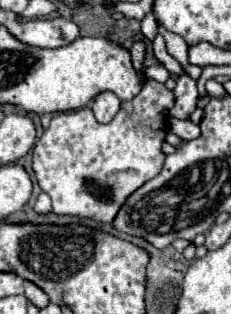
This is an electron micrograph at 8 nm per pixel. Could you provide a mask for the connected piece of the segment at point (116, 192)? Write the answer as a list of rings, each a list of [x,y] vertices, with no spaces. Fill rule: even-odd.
[[[133,41],[131,59],[135,71],[143,77],[143,87],[131,101],[121,101],[121,109],[113,121],[99,123],[89,107],[65,111],[51,119],[43,137],[35,143],[33,169],[37,183],[51,197],[53,213],[57,215],[79,215],[111,223],[129,195],[163,167],[165,153],[161,145],[167,135],[163,111],[173,107],[173,93],[163,83],[143,75],[143,41]]]

